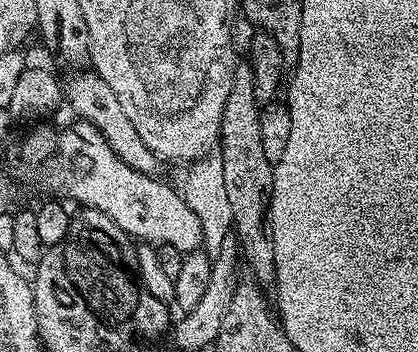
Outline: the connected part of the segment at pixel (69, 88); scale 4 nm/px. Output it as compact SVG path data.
M97 72L80 73L68 83L66 81L64 97L67 105L69 103L73 111L78 115L77 118L97 128L101 135L105 137L109 147L117 153L117 156L125 164L143 175L151 175L157 172L158 163L160 164L159 156L148 150L144 145L143 139L136 133L136 127L125 116L124 109L121 108L120 101L116 98L116 93L109 88L108 83L100 78Z

